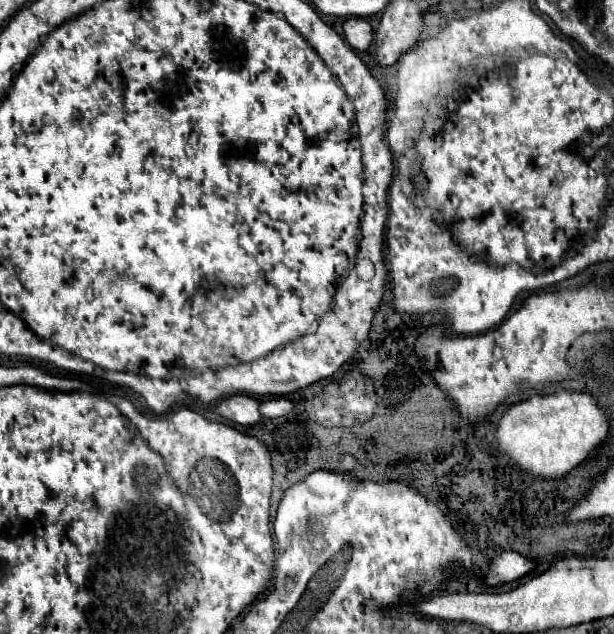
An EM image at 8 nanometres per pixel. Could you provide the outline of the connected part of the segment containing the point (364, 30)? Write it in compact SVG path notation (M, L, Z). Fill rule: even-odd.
M350 17L344 21L344 37L352 49L364 51L372 41L372 27L366 23L366 19Z

